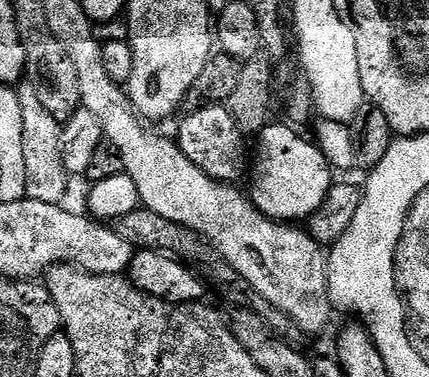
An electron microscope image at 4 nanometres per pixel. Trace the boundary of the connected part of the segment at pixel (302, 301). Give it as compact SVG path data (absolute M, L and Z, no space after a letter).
M73 37L71 59L74 60L77 72L80 73L80 90L82 92L81 104L84 112L87 111L89 113L93 113L94 119L101 124L101 129L105 132L106 139L109 140L115 148L117 148L117 153L121 156L122 163L125 164L124 172L135 183L140 204L144 206L144 208L149 209L155 215L162 216L163 219L174 221L176 224L185 225L191 232L197 233L198 238L204 239L210 246L212 246L212 248L216 249L218 255L221 258L224 258L225 263L228 265L230 270L235 271L235 269L238 269L238 271L242 273L238 274L244 278L248 284L248 288L252 290L258 298L266 300L267 303L273 305L279 312L285 314L294 326L298 325L298 327L305 333L323 332L324 329L328 327L329 320L332 319L333 313L335 314L335 306L333 302L329 300L329 262L327 260L326 250L321 250L324 248L322 248L318 242L314 241L308 232L302 231L302 233L300 233L300 231L297 230L300 228L290 227L285 223L278 223L274 221L273 218L265 216L264 213L260 213L259 210L253 206L252 200L250 200L244 192L241 192L241 194L235 190L237 188L232 184L222 183L220 181L216 181L214 177L208 177L202 169L195 167L195 163L191 163L191 159L187 159L187 155L181 150L180 144L178 144L174 138L172 141L169 137L160 137L159 134L152 133L152 131L148 129L150 126L142 120L137 110L133 108L133 104L129 102L128 92L126 92L122 86L114 83L111 79L111 75L107 75L107 67L103 67L103 45L97 37L92 39L92 41L85 41L85 37Z

